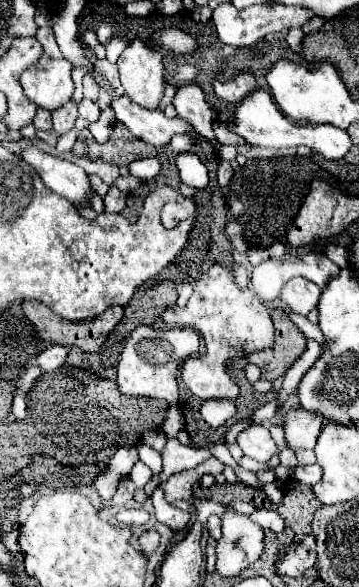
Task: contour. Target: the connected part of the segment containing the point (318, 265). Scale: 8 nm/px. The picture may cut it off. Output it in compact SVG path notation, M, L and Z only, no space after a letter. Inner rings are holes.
M286 253L282 259L268 259L252 269L252 289L262 301L274 301L292 277L306 277L324 289L328 277L336 277L336 273L340 273L340 267L326 255L308 253L298 257Z

